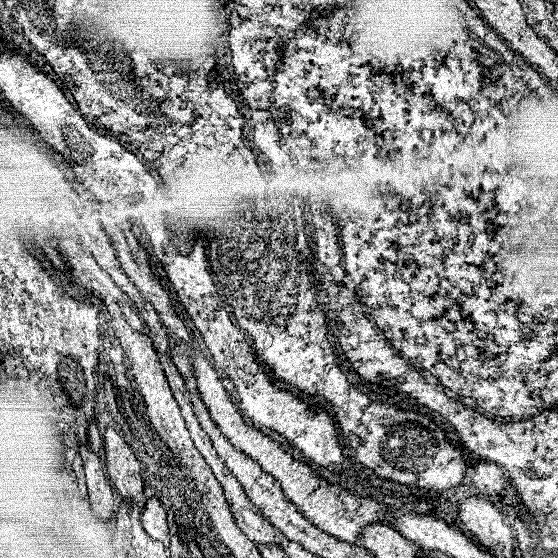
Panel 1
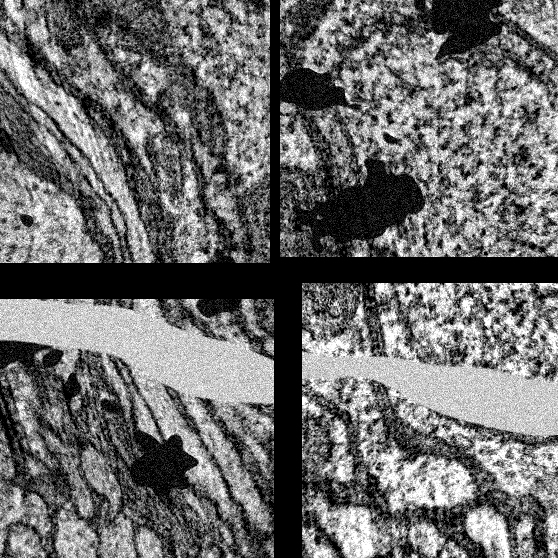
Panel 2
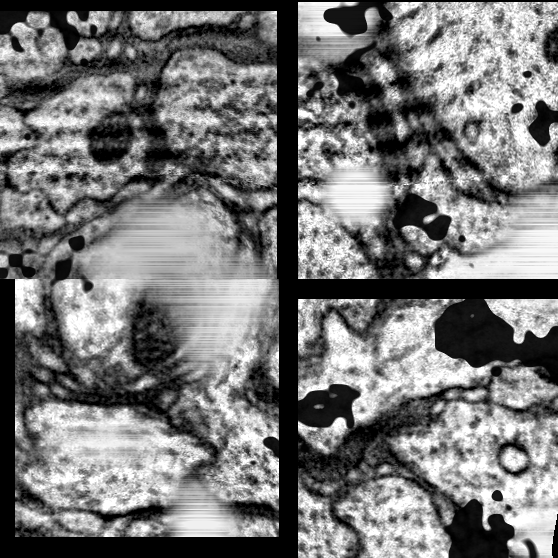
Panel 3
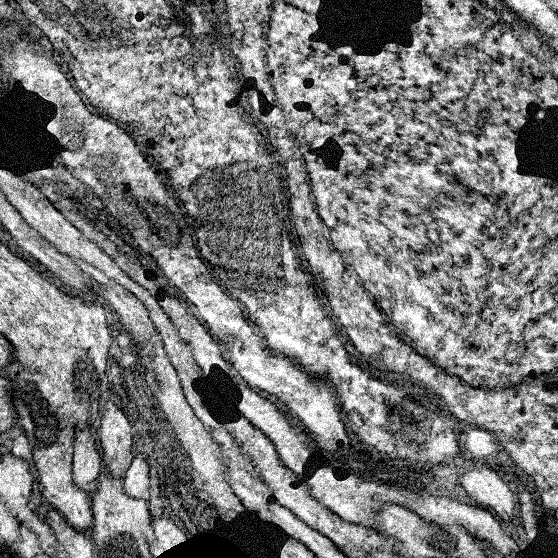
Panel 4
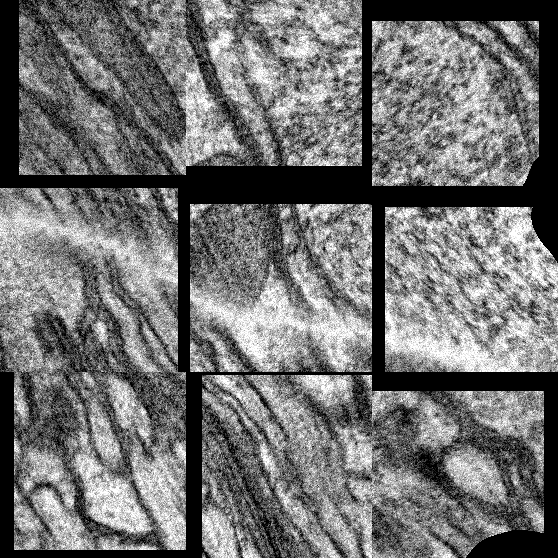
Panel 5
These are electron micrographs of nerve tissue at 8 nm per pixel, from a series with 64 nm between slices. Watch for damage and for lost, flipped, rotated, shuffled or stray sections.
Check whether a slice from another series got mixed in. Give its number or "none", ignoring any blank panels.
3

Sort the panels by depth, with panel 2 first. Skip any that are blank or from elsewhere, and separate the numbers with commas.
2, 5, 1, 4

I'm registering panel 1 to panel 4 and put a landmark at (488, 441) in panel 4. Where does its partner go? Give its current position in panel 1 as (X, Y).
(496, 476)

